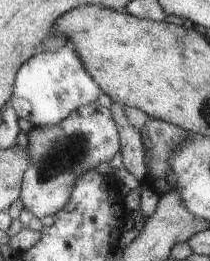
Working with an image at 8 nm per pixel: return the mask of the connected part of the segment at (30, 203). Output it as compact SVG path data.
M98 102L82 105L52 126L34 126L28 132L30 162L22 179L21 201L38 218L54 216L68 203L74 183L89 170L110 162L121 149L113 114Z

